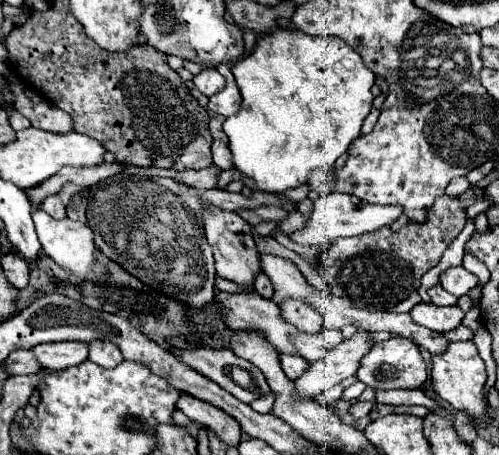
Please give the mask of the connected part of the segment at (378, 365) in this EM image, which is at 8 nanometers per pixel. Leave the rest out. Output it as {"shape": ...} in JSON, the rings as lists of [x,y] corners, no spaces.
{"shape":[[[392,336],[386,342],[378,342],[372,346],[372,350],[362,358],[362,364],[358,368],[358,378],[370,386],[370,388],[420,388],[428,380],[426,362],[418,350],[418,346],[410,338]]]}

